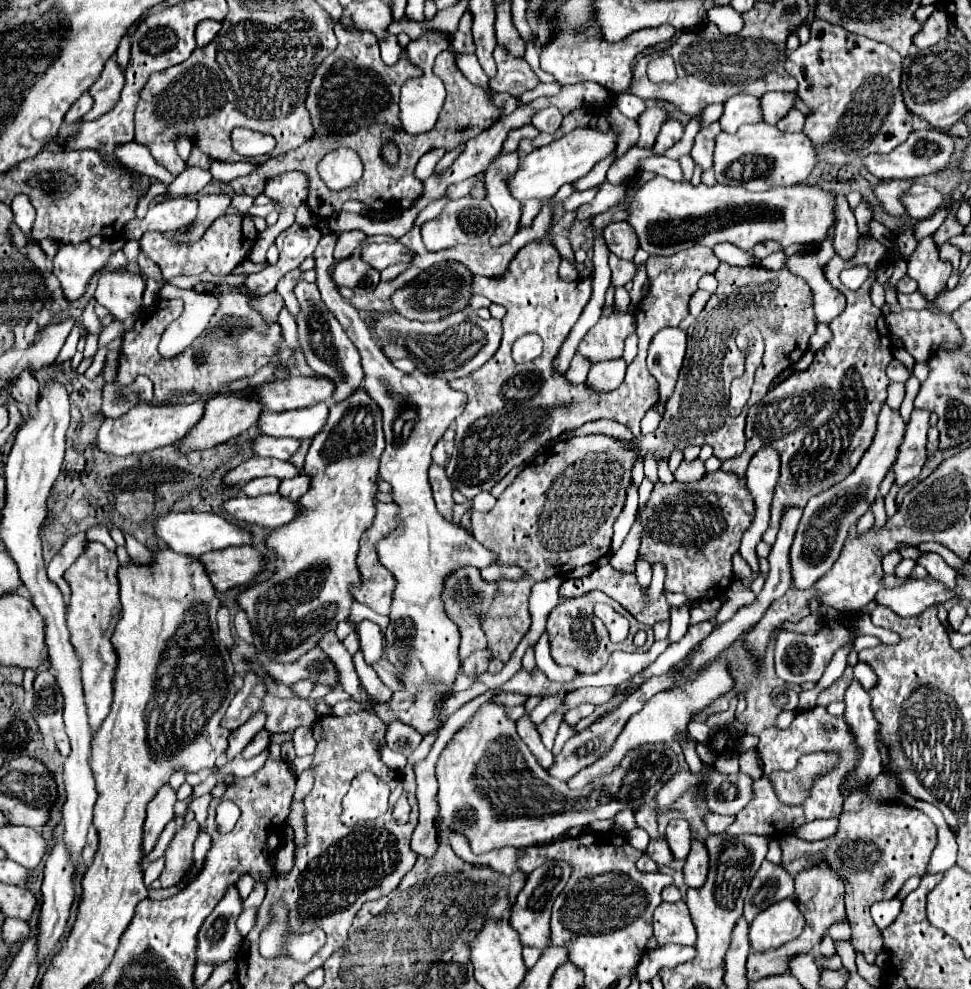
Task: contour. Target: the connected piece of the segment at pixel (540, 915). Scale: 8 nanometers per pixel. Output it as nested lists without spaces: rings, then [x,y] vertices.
[[[546,861],[544,865],[540,865],[538,869],[534,869],[528,879],[524,889],[520,891],[516,905],[512,907],[512,927],[518,931],[520,941],[524,947],[538,947],[538,949],[546,949],[548,945],[548,917],[552,911],[552,901],[558,897],[560,889],[564,889],[564,885],[568,883],[572,869],[568,867],[568,863],[564,861]]]

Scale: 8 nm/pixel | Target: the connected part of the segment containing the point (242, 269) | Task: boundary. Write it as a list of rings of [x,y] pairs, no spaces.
[[[246,259],[246,261],[242,261],[240,265],[237,265],[233,269],[232,274],[250,275],[250,273],[258,273],[258,271],[260,271],[262,267],[266,267],[266,265],[268,265],[268,263],[258,263],[258,265],[256,265],[256,263],[252,263],[252,261],[248,261],[248,259]]]

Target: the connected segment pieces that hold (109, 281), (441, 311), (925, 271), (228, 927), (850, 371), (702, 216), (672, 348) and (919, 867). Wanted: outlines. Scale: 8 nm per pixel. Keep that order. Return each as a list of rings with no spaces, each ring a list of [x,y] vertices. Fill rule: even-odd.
[[[102,271],[96,289],[96,301],[104,305],[114,319],[122,321],[126,331],[134,325],[134,313],[142,311],[142,293],[146,281],[130,271]]]
[[[454,261],[436,263],[430,269],[422,271],[422,275],[416,277],[416,281],[412,281],[412,285],[406,285],[404,289],[400,289],[400,293],[396,293],[396,297],[394,297],[396,311],[408,319],[438,321],[440,317],[446,317],[448,313],[466,309],[468,299],[472,295],[472,293],[468,293],[470,281],[472,281],[470,273],[464,267],[460,267],[458,263],[454,263]]]
[[[932,235],[918,241],[914,253],[908,261],[908,277],[918,281],[920,293],[926,295],[928,301],[936,297],[942,289],[946,289],[946,279],[952,273],[952,265],[940,259],[940,251],[932,239]]]
[[[230,885],[198,933],[198,963],[222,965],[236,957],[242,943],[242,935],[236,929],[240,913],[242,899],[238,887]]]
[[[876,239],[860,241],[860,249],[856,257],[852,257],[852,261],[840,261],[840,257],[832,257],[832,261],[824,269],[826,279],[832,285],[836,285],[836,289],[840,289],[848,301],[844,313],[830,323],[830,329],[834,333],[832,343],[824,349],[822,355],[818,355],[818,359],[808,371],[790,375],[780,385],[772,387],[758,405],[750,407],[748,425],[746,425],[746,449],[740,457],[734,457],[732,461],[724,461],[720,467],[722,471],[744,477],[748,461],[754,457],[758,449],[764,447],[764,443],[772,445],[778,451],[782,469],[770,507],[772,513],[770,527],[762,535],[762,539],[770,545],[774,545],[776,533],[780,529],[780,513],[784,505],[804,507],[810,497],[840,483],[860,463],[860,457],[864,455],[876,433],[876,419],[886,401],[886,389],[890,385],[886,367],[894,359],[890,349],[892,343],[890,331],[886,327],[882,311],[876,309],[870,301],[872,279],[868,279],[858,291],[850,291],[840,281],[840,271],[854,265],[868,265],[870,269],[876,269],[884,261],[884,257],[886,257],[886,247]],[[842,353],[848,353],[852,357],[844,357]],[[844,377],[846,377],[846,401],[842,391]],[[786,397],[794,397],[792,425],[782,425],[778,421],[780,401]],[[842,407],[846,407],[846,415],[838,415]]]
[[[654,177],[648,183],[644,183],[632,203],[626,207],[629,212],[628,222],[636,231],[640,247],[648,253],[666,255],[676,253],[682,249],[688,249],[696,243],[702,243],[706,247],[714,247],[718,243],[732,243],[744,251],[750,251],[756,241],[780,241],[784,247],[792,243],[822,243],[828,239],[830,227],[836,223],[834,211],[836,211],[836,197],[830,191],[824,191],[818,185],[792,185],[784,189],[768,189],[762,193],[752,193],[742,187],[730,187],[730,185],[692,185],[688,181],[670,181],[666,177]]]
[[[668,327],[656,333],[648,351],[650,373],[660,383],[660,403],[666,403],[672,395],[672,385],[676,383],[678,371],[684,361],[686,333],[678,327]]]
[[[858,781],[858,787],[844,801],[838,831],[822,841],[782,841],[782,867],[790,875],[810,869],[818,861],[826,861],[838,871],[846,885],[846,913],[852,927],[852,947],[862,953],[868,963],[874,963],[882,951],[882,937],[870,915],[870,907],[882,899],[894,899],[908,877],[924,877],[930,855],[936,847],[936,827],[918,809],[906,807],[900,801],[888,801],[868,795],[868,783]]]

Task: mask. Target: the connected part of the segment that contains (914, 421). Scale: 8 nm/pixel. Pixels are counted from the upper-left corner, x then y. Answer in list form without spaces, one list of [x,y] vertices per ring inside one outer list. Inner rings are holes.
[[[926,409],[912,411],[910,423],[904,433],[904,443],[900,445],[898,459],[894,463],[898,485],[904,485],[916,479],[922,471],[922,465],[926,461],[926,431],[930,427],[928,419],[930,419],[930,411]]]

